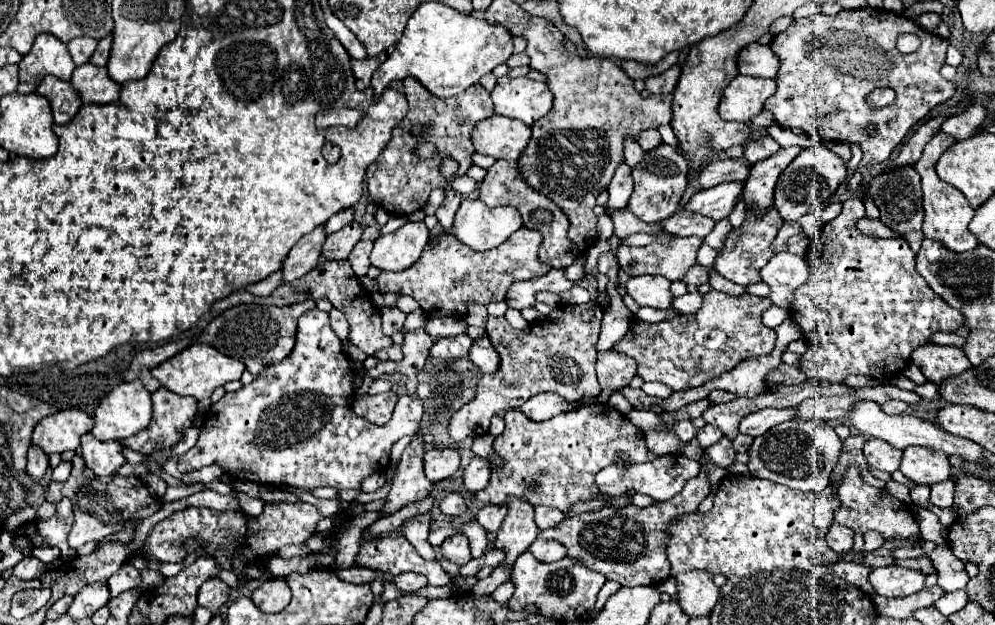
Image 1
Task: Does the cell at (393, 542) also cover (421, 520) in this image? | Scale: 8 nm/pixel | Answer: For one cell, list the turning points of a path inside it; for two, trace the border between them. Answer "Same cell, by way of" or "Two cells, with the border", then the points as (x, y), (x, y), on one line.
Two cells, with the border (401, 532), (425, 561), (434, 561), (436, 559)

